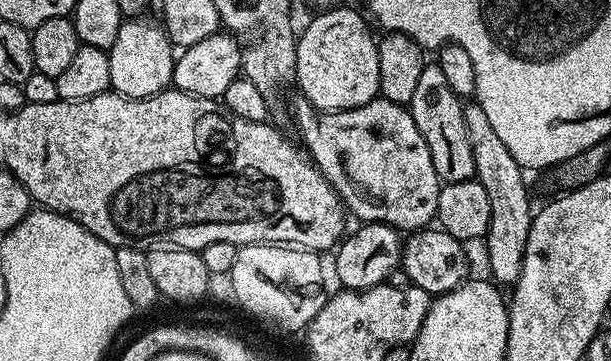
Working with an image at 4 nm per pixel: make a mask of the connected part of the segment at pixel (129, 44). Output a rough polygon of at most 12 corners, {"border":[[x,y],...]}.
{"border":[[127,19],[109,48],[110,87],[149,100],[171,87],[165,27]]}

